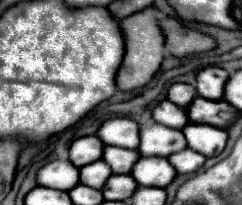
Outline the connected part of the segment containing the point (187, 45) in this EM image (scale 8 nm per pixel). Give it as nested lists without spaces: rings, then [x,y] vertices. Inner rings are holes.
[[[165,16],[159,20],[159,26],[165,36],[167,52],[175,58],[183,58],[189,54],[201,54],[201,52],[215,48],[213,38],[209,38],[197,30],[181,26],[181,20],[177,20],[177,18]],[[185,30],[189,30],[189,32],[185,32]]]

